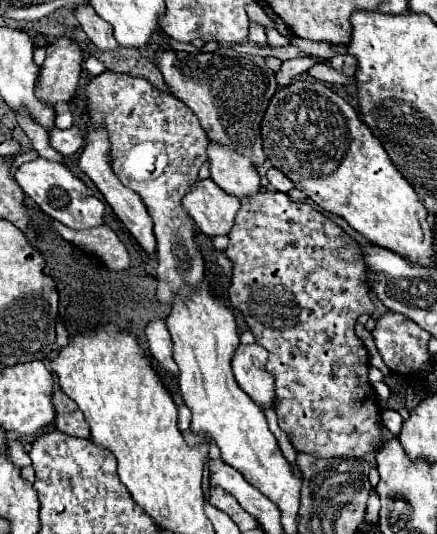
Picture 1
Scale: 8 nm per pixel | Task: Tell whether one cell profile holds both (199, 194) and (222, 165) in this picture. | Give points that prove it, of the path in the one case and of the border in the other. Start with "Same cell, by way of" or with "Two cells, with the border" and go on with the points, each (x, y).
Two cells, with the border (210, 178), (222, 191), (225, 191), (228, 195), (233, 195), (241, 202)

